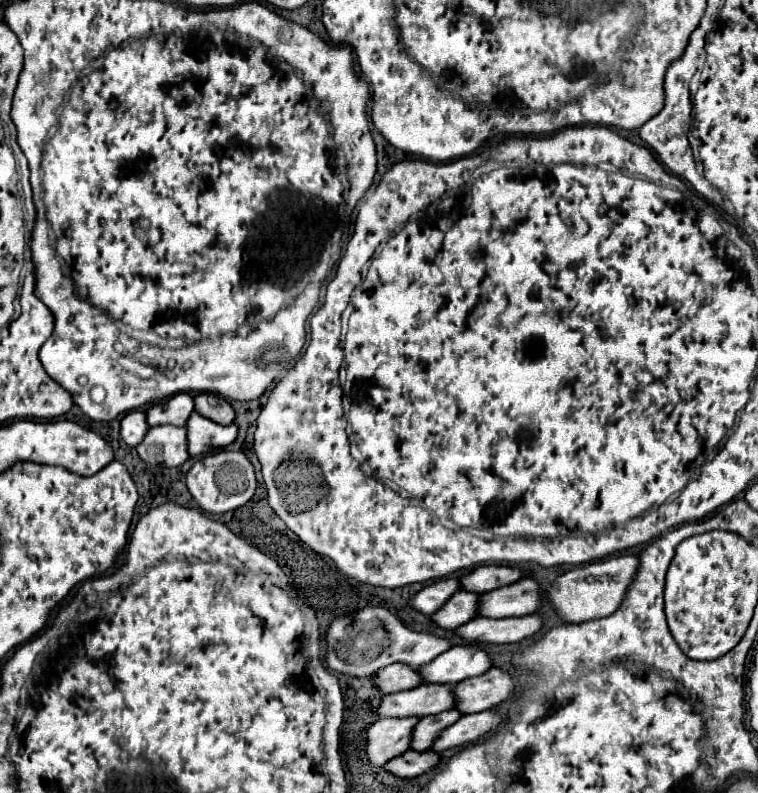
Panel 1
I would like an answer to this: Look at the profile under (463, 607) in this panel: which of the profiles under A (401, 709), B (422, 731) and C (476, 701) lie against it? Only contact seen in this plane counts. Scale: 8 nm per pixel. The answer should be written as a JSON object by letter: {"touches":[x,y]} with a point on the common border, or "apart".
{"A":"apart","B":"apart","C":"apart"}

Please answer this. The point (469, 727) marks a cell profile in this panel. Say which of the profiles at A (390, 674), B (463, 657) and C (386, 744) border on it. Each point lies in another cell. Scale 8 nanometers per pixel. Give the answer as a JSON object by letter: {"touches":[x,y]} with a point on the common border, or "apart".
{"A":"apart","B":"apart","C":"apart"}

